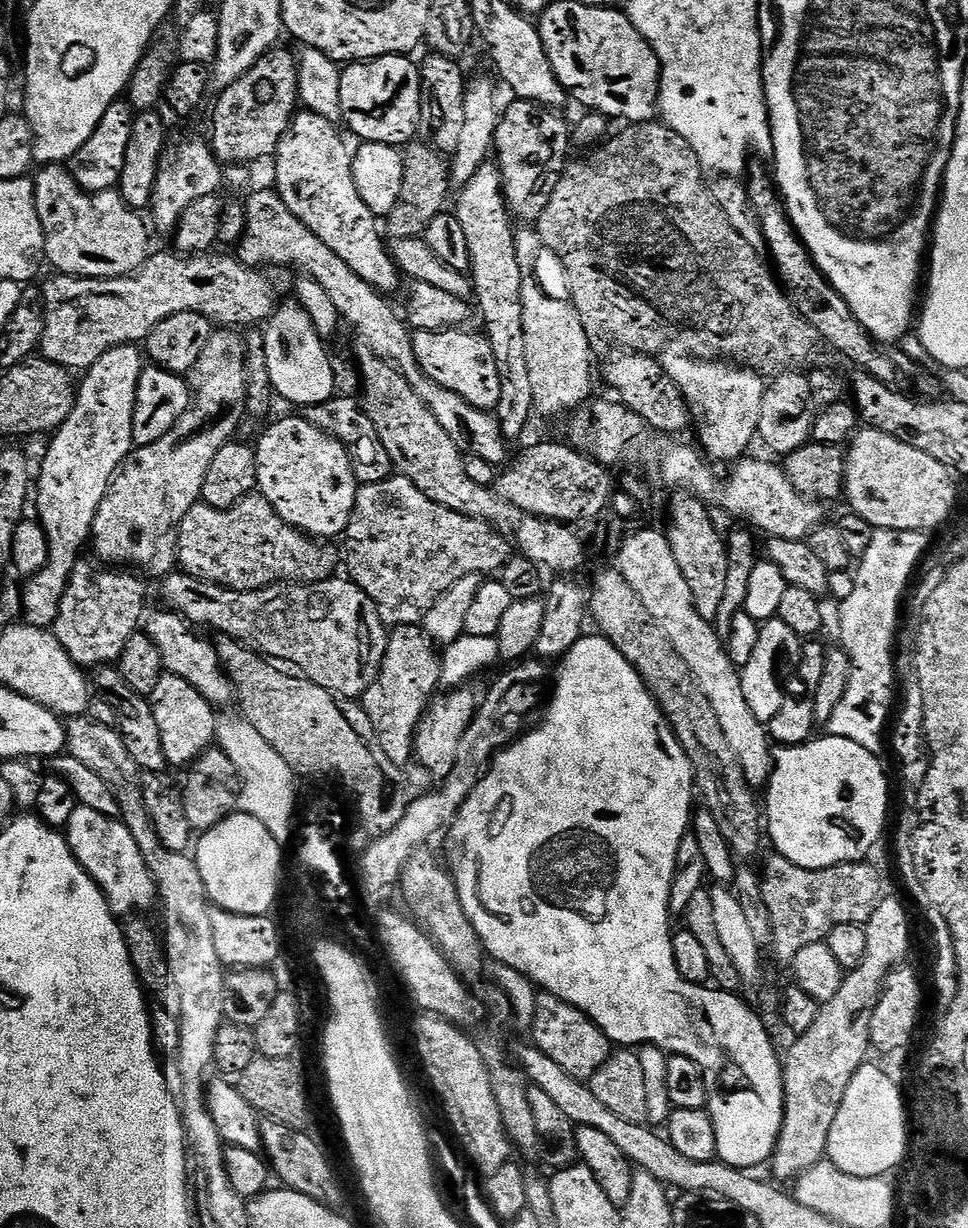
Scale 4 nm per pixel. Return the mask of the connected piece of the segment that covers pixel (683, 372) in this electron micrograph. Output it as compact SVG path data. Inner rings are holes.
M669 346L664 349L662 363L666 374L683 393L695 419L696 416L700 419L699 447L713 461L735 462L741 459L747 453L744 451L751 446L752 439L755 441L760 431L765 377L747 366L737 366L719 359L705 360L687 351L675 352L674 348Z

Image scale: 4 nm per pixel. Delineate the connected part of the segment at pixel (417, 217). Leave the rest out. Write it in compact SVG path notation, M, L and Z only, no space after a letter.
M416 140L409 143L404 152L402 194L394 210L386 217L387 235L395 241L423 237L425 230L429 228L429 223L447 207L449 186L450 174L447 161L423 141Z

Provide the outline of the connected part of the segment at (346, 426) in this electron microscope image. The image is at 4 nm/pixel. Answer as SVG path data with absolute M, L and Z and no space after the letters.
M333 395L332 399L326 402L307 405L302 412L304 419L344 444L348 449L348 456L352 459L357 485L363 486L390 479L394 474L394 465L390 454L386 454L386 446L382 446L382 438L378 438L378 430L368 416L367 407L359 399L356 401L352 396L340 395Z

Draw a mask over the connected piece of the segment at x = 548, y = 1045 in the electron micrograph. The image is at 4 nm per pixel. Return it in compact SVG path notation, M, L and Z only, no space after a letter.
M546 991L537 995L536 1017L530 1022L530 1028L535 1047L554 1058L554 1062L558 1062L566 1074L582 1082L591 1081L592 1076L611 1059L614 1051L614 1045L607 1034L586 1013Z

